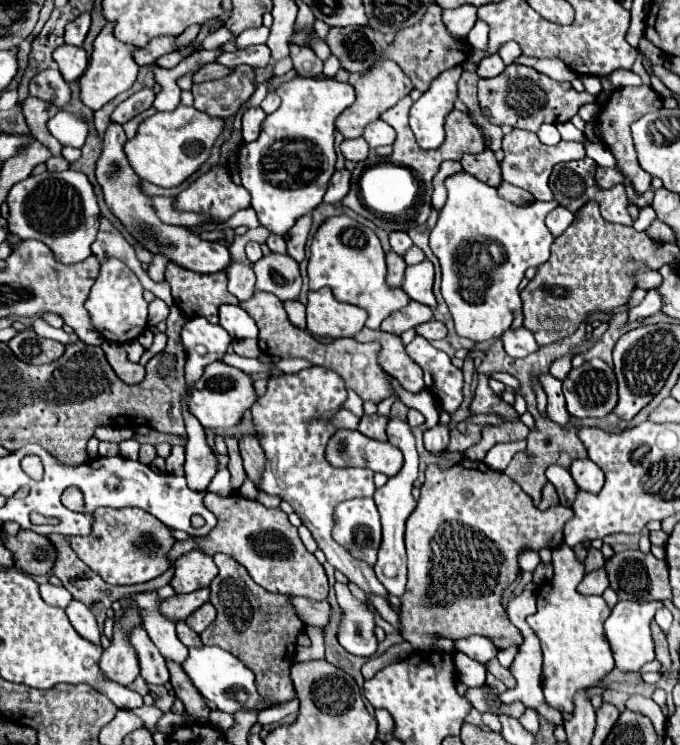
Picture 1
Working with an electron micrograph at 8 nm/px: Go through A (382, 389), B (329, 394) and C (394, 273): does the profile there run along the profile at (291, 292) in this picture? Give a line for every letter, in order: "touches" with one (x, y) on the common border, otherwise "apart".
A: touches (271, 293)
B: apart
C: apart

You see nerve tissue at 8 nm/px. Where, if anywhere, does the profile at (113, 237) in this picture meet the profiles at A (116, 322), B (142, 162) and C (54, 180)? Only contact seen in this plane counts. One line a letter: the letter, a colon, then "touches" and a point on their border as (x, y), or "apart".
A: touches (111, 256)
B: apart
C: touches (96, 235)

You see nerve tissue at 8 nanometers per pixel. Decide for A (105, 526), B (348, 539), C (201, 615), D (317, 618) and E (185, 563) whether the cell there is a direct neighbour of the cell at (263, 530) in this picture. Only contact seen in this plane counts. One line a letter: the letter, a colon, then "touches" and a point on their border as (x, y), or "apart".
A: touches (170, 552)
B: apart
C: apart
D: touches (307, 598)
E: touches (194, 549)

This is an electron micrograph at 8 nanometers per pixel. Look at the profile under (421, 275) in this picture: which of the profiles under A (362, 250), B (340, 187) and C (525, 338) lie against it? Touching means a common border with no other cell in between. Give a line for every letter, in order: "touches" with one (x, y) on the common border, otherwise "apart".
A: touches (406, 293)
B: apart
C: apart

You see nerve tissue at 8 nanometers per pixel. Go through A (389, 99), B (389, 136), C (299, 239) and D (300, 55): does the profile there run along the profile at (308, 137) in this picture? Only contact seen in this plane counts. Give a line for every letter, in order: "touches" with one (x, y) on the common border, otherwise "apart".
A: touches (347, 106)
B: apart
C: touches (295, 222)
D: touches (306, 77)

